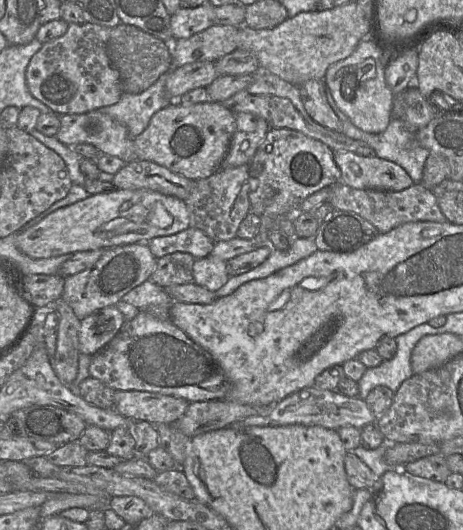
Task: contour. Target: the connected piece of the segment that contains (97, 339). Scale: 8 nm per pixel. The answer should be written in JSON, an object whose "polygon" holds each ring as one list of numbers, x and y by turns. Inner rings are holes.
{"polygon":[[115,305,95,310,80,320,79,353,93,356,114,338,124,323,123,314]]}

